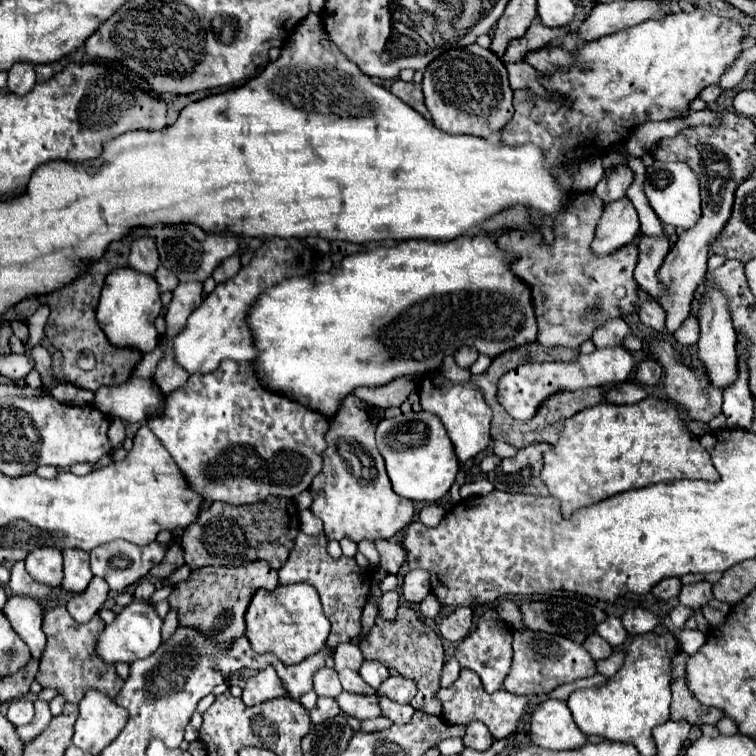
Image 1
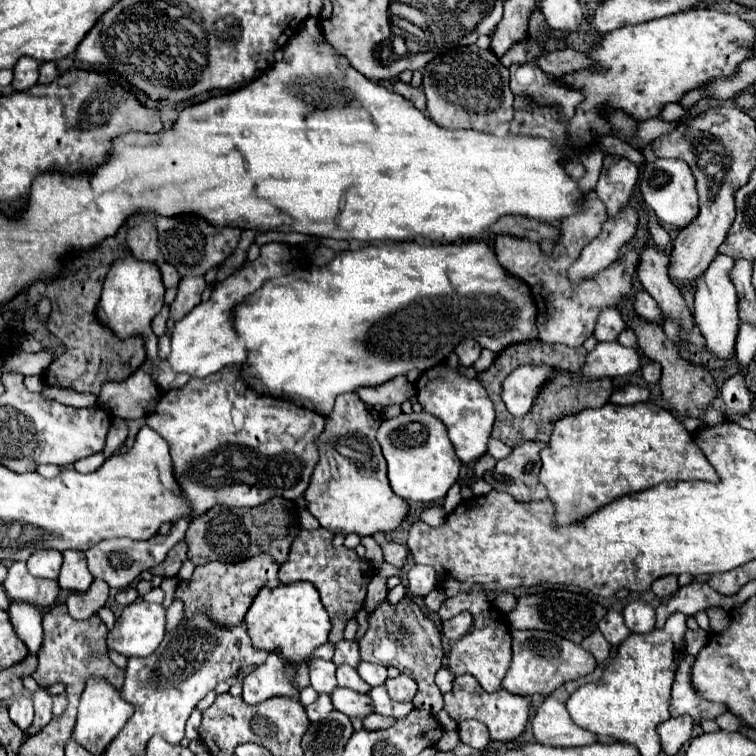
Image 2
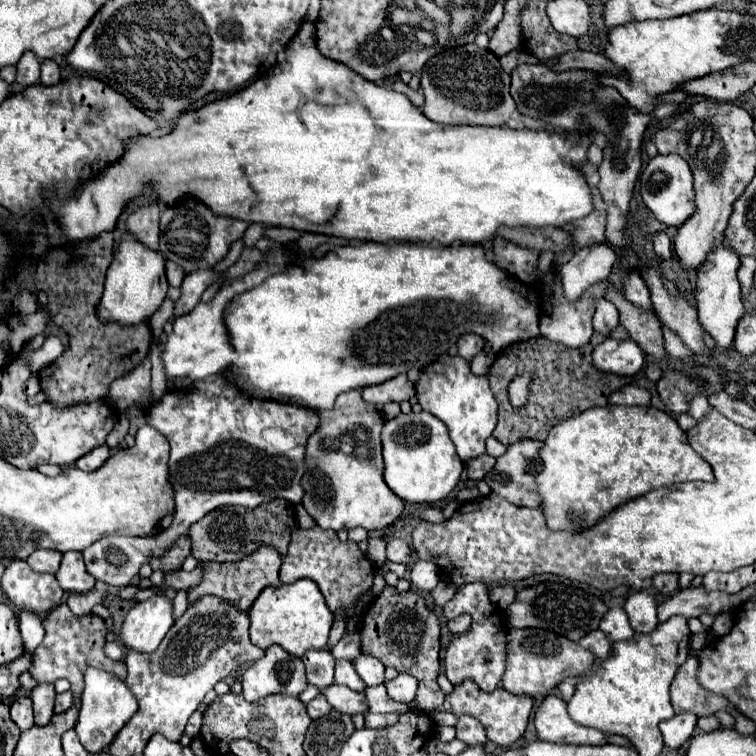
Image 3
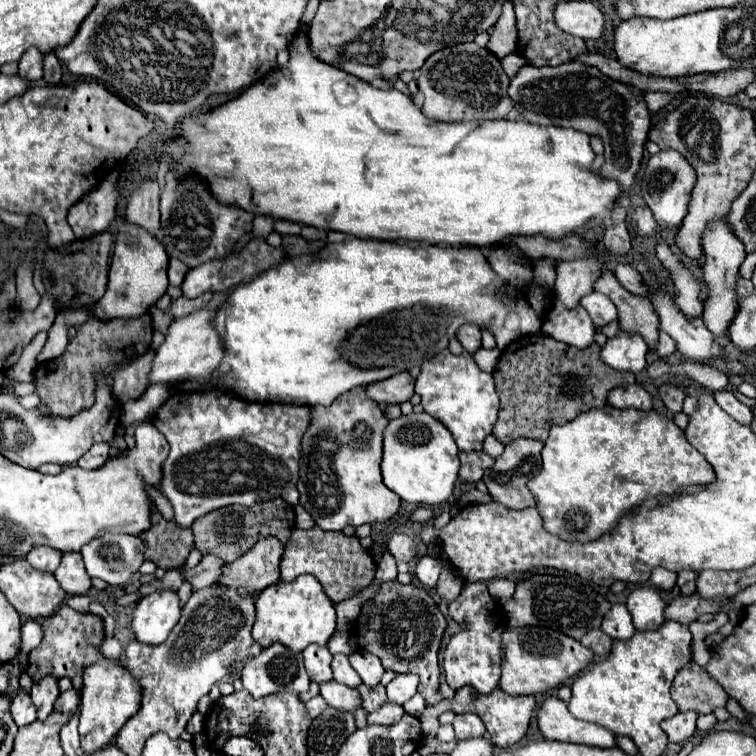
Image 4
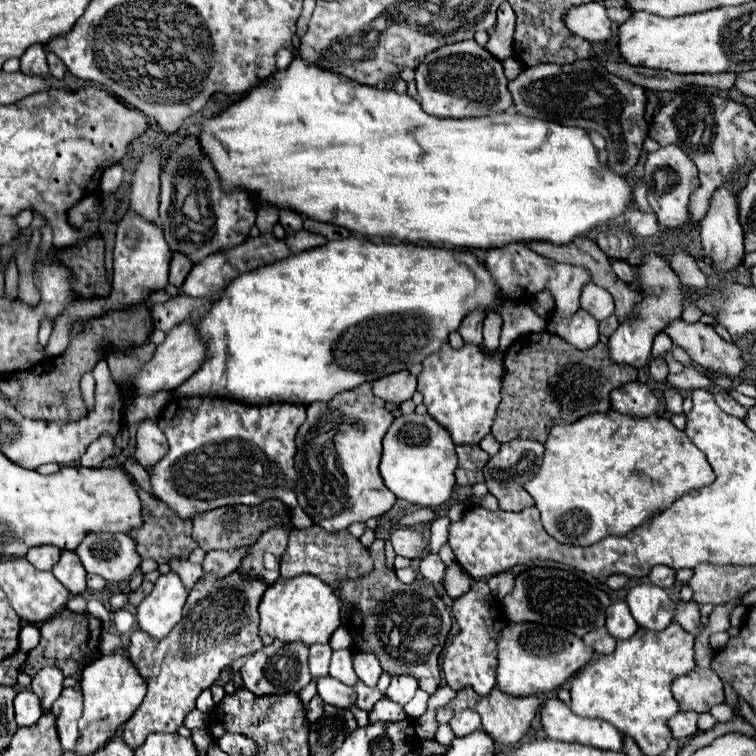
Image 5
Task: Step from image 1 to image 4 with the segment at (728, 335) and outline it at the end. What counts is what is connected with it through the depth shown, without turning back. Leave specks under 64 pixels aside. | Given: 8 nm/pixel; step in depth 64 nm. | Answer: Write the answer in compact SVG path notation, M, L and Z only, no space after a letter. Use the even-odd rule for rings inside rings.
M726 218L716 220L710 224L710 228L704 232L704 266L702 266L702 282L708 288L708 296L704 300L704 314L702 320L706 328L714 336L728 336L728 326L736 316L738 310L738 296L736 296L736 284L738 284L738 268L744 262L744 246L740 246L740 240L730 232Z

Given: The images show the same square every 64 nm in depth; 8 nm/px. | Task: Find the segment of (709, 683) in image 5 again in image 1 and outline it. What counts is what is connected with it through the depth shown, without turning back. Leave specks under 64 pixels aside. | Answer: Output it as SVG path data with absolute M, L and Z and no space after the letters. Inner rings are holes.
M678 652L672 656L672 706L670 706L670 720L686 720L692 726L702 726L702 724L716 724L718 720L724 718L724 712L718 708L708 708L702 706L688 690L686 686L686 662L688 654Z

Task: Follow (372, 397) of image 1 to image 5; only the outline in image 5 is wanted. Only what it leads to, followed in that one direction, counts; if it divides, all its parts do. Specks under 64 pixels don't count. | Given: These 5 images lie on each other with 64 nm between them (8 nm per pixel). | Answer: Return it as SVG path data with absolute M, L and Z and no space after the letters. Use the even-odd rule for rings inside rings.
M408 370L394 372L392 376L384 376L372 382L372 394L390 404L402 404L404 400L410 400L414 392L416 392L416 378Z

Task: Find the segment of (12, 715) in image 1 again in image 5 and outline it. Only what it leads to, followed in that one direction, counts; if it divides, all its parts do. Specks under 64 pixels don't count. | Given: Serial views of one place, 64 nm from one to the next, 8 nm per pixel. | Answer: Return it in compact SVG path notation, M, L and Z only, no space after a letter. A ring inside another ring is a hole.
M20 690L14 698L14 714L18 726L30 726L42 716L40 700L34 696L32 690Z

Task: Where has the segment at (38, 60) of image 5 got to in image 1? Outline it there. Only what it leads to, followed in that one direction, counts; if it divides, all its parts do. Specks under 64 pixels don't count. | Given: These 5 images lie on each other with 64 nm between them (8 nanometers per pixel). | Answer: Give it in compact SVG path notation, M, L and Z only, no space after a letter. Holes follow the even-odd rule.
M14 64L8 70L8 90L16 96L28 94L36 84L36 74L32 64Z

